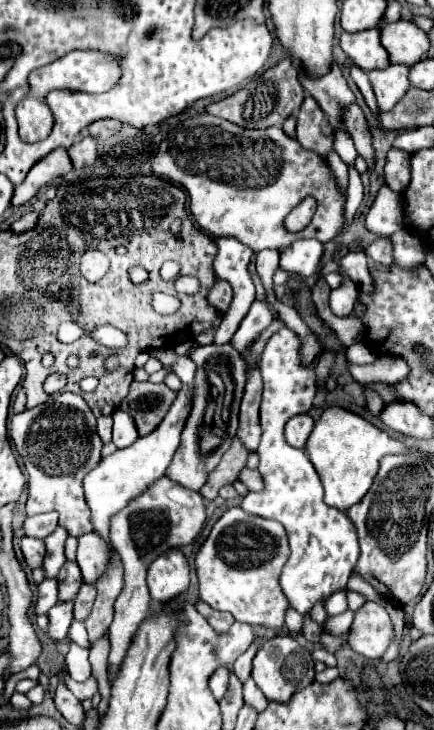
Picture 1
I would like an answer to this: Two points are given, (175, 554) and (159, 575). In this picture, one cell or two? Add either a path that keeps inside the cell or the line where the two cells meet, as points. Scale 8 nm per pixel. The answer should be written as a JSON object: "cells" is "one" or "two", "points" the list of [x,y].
{"cells":"one","points":[[178,573]]}

